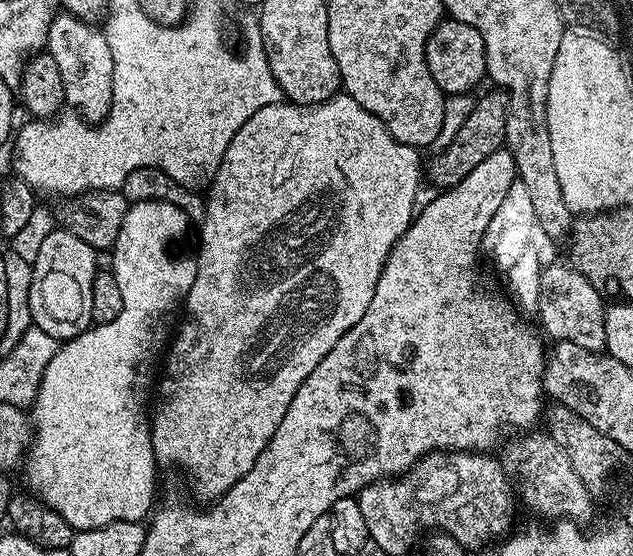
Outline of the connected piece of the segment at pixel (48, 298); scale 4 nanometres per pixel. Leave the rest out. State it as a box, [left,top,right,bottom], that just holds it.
[29,226,97,342]

